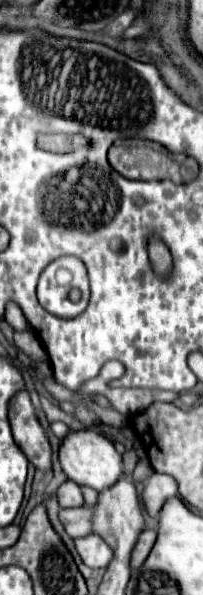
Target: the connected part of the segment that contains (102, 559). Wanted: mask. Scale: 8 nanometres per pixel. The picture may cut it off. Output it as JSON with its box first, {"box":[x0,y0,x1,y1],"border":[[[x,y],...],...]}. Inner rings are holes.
{"box":[74,534,112,568],"border":[[[88,534],[82,538],[74,538],[74,544],[76,544],[76,552],[80,554],[82,562],[88,568],[106,568],[108,566],[110,558],[112,558],[112,550],[100,536]]]}

